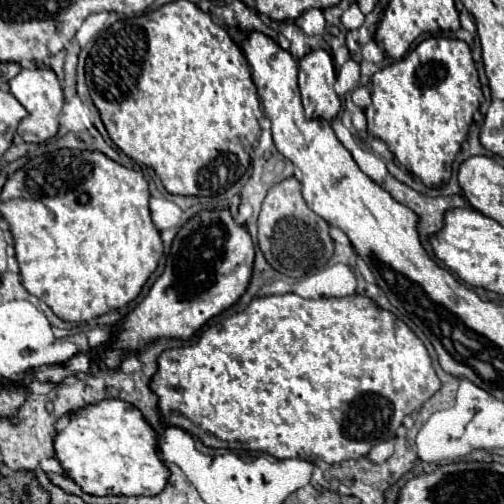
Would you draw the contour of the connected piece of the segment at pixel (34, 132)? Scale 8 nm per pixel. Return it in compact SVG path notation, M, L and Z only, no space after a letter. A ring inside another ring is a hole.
M34 65L32 69L22 69L12 81L10 81L10 93L28 109L28 117L24 121L20 121L18 125L18 135L26 141L26 143L44 143L48 139L52 139L58 133L58 117L64 105L64 97L62 97L62 87L58 83L58 77L52 69L40 69L38 65Z

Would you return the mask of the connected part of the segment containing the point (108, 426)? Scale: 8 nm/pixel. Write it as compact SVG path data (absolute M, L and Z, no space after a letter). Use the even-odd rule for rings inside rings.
M104 399L72 413L70 419L58 427L54 449L64 471L90 495L158 495L168 485L170 469L158 455L156 429L146 423L140 409L120 399Z

